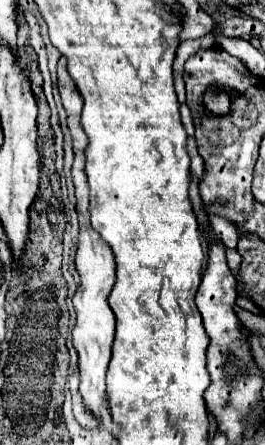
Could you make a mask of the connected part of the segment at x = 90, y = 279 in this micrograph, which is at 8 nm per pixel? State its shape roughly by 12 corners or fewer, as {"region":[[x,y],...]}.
{"region":[[59,59],[79,215],[73,295],[85,405],[99,417],[111,359],[115,255],[89,225],[83,97]]}

